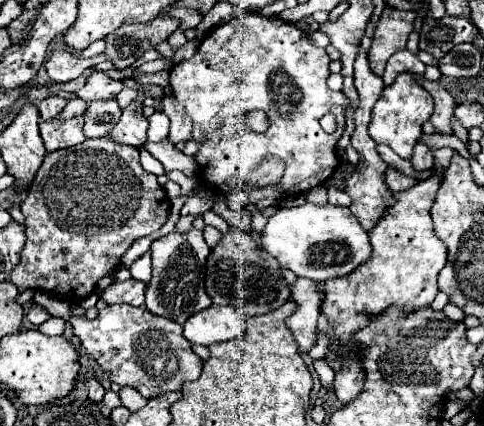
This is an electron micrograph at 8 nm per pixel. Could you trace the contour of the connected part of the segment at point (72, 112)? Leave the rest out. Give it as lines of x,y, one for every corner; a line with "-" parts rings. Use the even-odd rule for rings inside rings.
73,99
67,103
65,111
59,115
59,119
71,119
71,117
77,117
77,115
83,115
87,111
87,103
83,99

